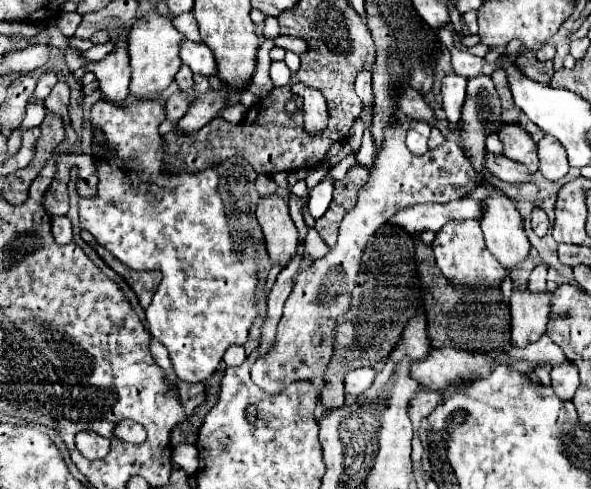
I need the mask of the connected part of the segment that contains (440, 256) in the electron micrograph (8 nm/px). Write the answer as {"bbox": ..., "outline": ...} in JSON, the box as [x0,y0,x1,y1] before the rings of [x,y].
{"bbox":[431,219,507,289],"outline":[[[469,219],[469,221],[449,221],[447,225],[443,225],[443,229],[439,229],[439,233],[435,235],[431,247],[433,247],[435,261],[437,261],[439,269],[441,269],[441,273],[451,283],[465,283],[469,287],[499,289],[501,283],[507,277],[507,271],[495,261],[495,257],[485,247],[481,225],[475,219]]]}

